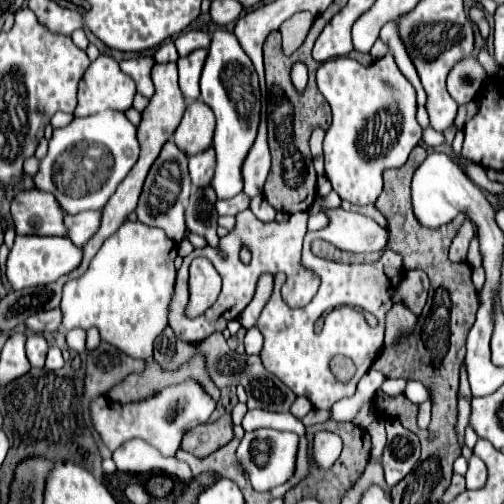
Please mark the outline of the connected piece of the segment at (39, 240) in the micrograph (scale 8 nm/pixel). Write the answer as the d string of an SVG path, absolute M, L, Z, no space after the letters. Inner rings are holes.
M18 235L6 259L6 279L14 291L46 285L56 281L58 277L76 269L82 261L82 249L72 245L72 241L64 237L38 237L38 235Z

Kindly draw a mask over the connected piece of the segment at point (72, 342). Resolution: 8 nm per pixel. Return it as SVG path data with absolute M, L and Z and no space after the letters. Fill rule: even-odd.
M70 329L66 333L66 339L68 339L68 347L74 349L76 353L86 351L86 331L84 329Z

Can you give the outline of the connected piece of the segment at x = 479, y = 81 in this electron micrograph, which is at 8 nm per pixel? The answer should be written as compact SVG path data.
M464 57L464 61L458 61L450 73L448 73L448 93L452 93L454 101L458 105L470 103L482 85L486 83L486 71L476 61L476 57Z

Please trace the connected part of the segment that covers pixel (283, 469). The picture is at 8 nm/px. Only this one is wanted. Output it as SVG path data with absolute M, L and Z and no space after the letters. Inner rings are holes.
M256 429L242 437L236 455L238 455L240 465L248 473L252 487L256 491L270 491L272 487L286 483L290 479L294 471L296 449L298 449L298 437L294 433L276 431L276 429Z

